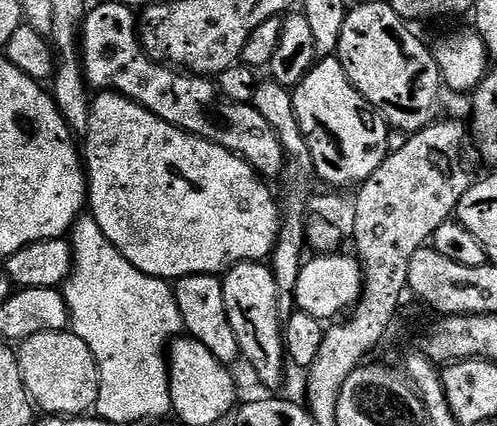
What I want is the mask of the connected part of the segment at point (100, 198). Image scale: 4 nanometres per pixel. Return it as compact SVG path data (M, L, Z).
M100 91L91 98L90 119L88 128L82 133L82 160L88 178L88 205L90 216L98 223L102 235L124 256L138 271L151 277L179 279L182 277L197 277L198 275L223 275L243 261L264 261L271 258L272 248L276 245L282 209L278 197L268 190L269 182L261 177L256 170L250 168L238 155L226 151L226 147L210 143L201 137L186 132L185 129L174 127L158 115L154 115L146 107L142 107L129 97L123 97L115 91Z

